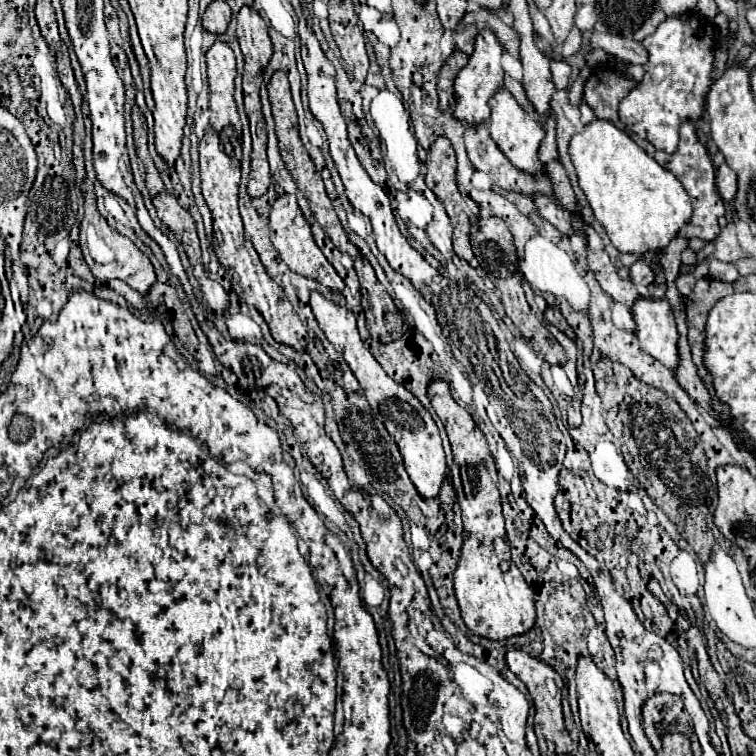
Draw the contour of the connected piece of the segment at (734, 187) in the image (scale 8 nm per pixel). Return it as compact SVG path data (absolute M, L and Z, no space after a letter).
M724 163L716 169L716 187L718 187L718 193L720 197L730 203L734 197L736 197L736 191L738 191L738 179L736 179L736 173Z

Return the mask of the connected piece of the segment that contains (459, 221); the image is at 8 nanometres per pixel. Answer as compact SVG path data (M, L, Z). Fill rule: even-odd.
M440 135L430 151L428 151L428 159L426 159L426 167L428 167L428 173L426 173L426 185L434 191L434 195L444 203L446 207L446 213L450 217L450 223L452 223L452 229L454 229L454 235L452 235L452 241L454 241L454 253L464 259L464 261L470 261L474 257L472 253L472 247L470 247L470 239L468 239L468 233L470 233L470 219L468 219L468 203L464 201L462 193L458 191L456 187L456 155L454 155L454 149L452 149L452 143Z

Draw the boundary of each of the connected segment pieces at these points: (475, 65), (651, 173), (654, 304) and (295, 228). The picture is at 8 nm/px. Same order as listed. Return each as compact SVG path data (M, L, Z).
M484 27L476 35L474 53L470 55L466 67L454 79L454 89L456 89L454 117L462 119L464 123L470 123L470 125L478 125L482 121L488 121L488 99L502 87L502 77L504 77L501 65L502 53L503 47L498 43L494 31Z
M594 119L592 123L584 125L584 129L570 139L570 157L578 173L580 189L584 191L596 221L606 229L612 245L620 253L644 255L648 251L662 249L670 243L672 237L676 237L678 229L686 221L690 221L692 205L680 181L668 169L658 165L654 157L650 157L642 147L638 147L626 133L616 129L610 121Z
M638 299L632 313L638 329L636 337L642 349L668 369L678 369L680 333L670 303L666 299Z
M280 195L274 201L272 211L270 211L270 239L272 239L274 249L280 253L282 261L294 273L300 273L304 277L316 279L322 285L328 285L332 291L342 291L344 289L344 281L340 279L340 275L336 273L336 269L330 265L330 261L324 257L324 253L316 245L316 241L312 237L312 231L310 231L310 225L304 219L304 215L302 215L302 211L300 211L294 195Z

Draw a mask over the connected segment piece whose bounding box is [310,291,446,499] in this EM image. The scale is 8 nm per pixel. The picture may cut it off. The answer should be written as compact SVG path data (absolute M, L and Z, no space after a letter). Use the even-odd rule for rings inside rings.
M312 291L310 307L314 311L314 317L316 317L320 329L326 333L328 341L334 345L334 349L338 353L344 355L344 359L350 365L354 377L358 379L360 387L364 389L364 395L366 395L370 407L374 409L374 413L378 413L384 419L384 425L386 425L390 437L396 441L396 445L400 449L400 455L404 459L404 467L406 467L416 491L426 499L436 497L438 491L440 491L440 485L444 481L446 459L444 459L444 449L442 449L440 433L438 433L438 427L436 427L434 419L430 417L430 413L422 407L422 403L404 385L392 381L386 375L386 371L380 367L380 363L364 347L364 343L358 335L356 317L354 317L352 311L348 311L346 307L336 305L334 301L326 299L318 291Z

